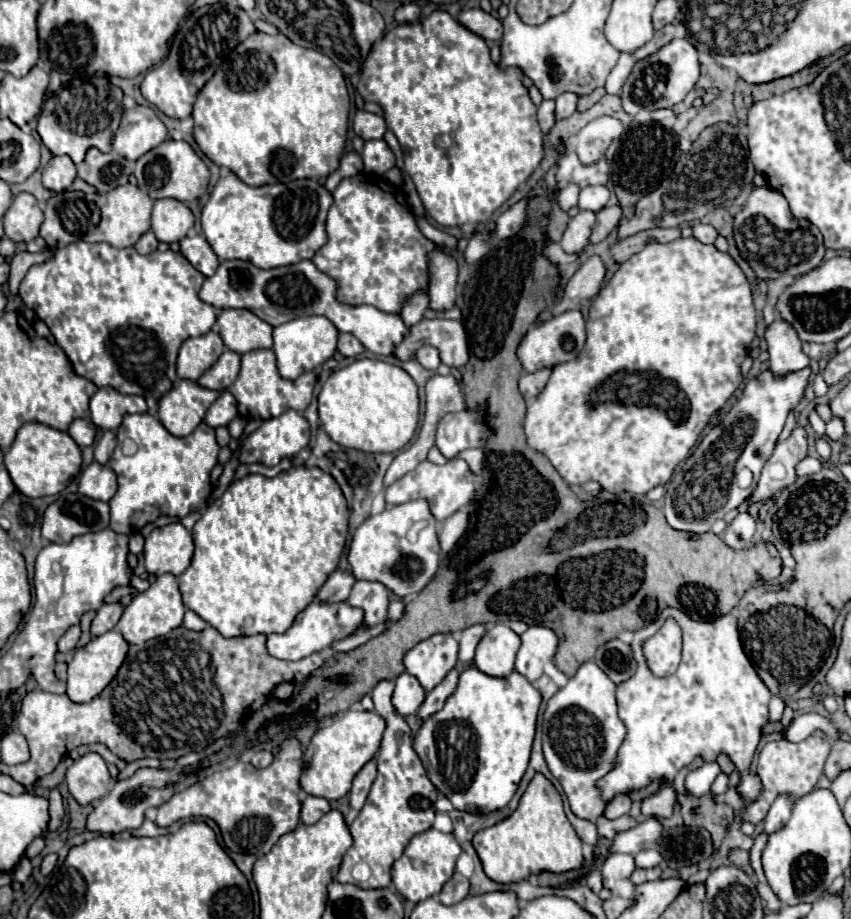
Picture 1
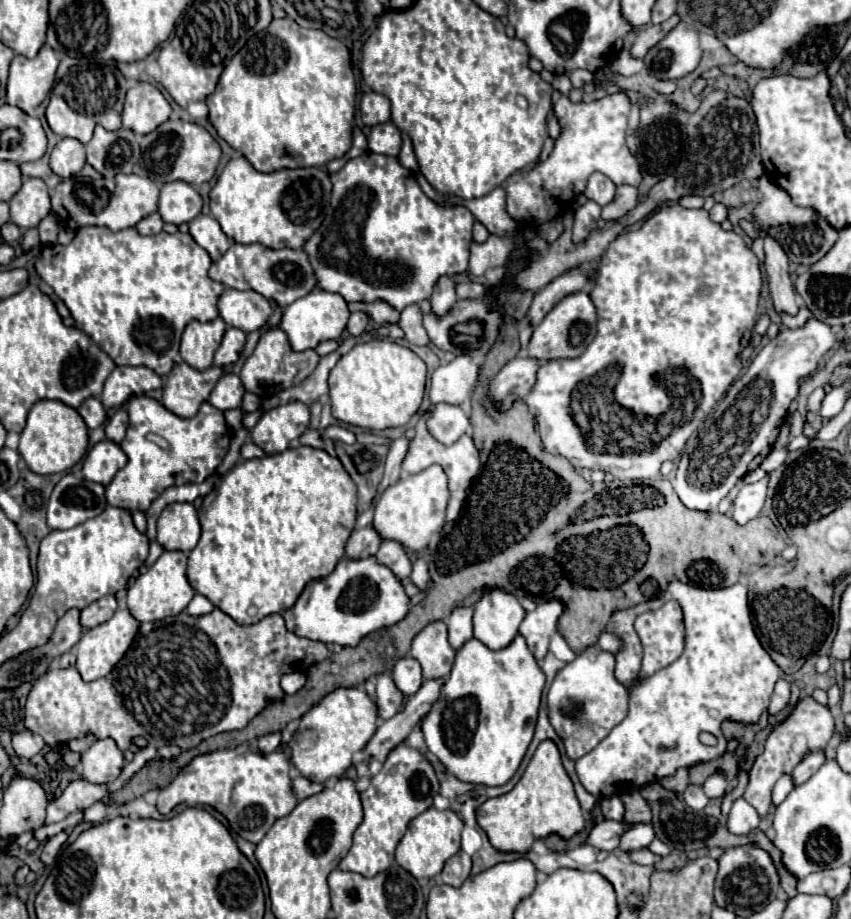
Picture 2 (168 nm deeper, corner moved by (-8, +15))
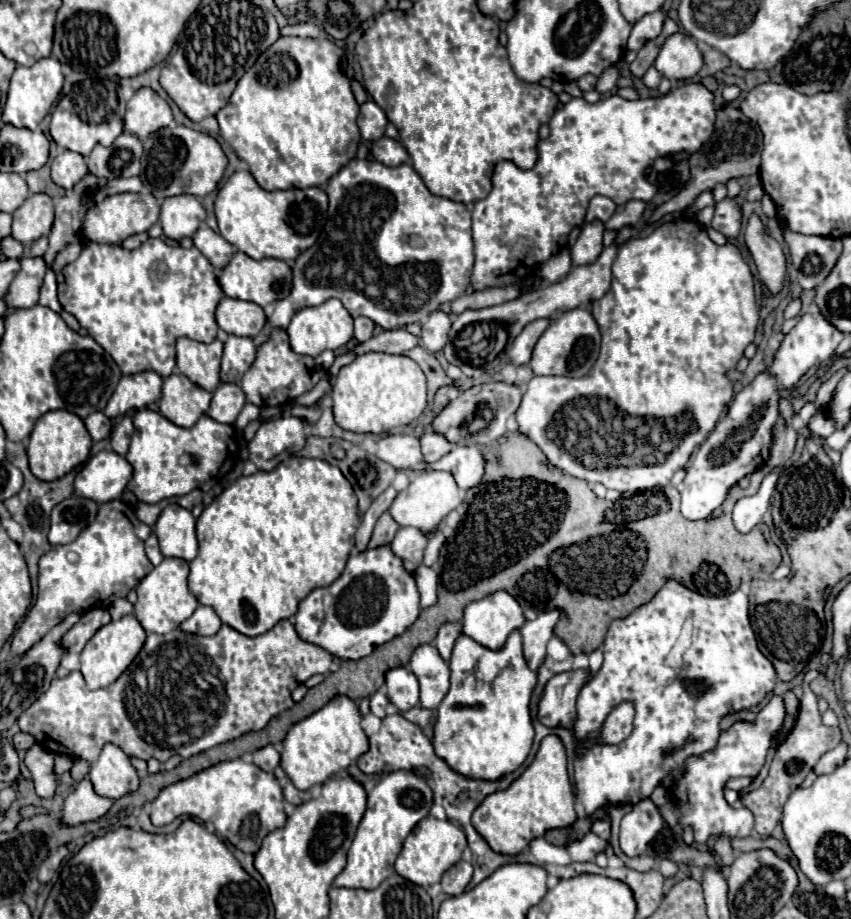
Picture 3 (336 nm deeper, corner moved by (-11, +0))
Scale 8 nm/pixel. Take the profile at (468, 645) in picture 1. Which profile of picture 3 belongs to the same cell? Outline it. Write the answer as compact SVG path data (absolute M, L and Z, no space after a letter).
M444 624L440 630L438 630L438 636L434 640L434 646L438 648L440 656L448 662L450 656L452 656L452 650L454 650L454 644L456 644L456 638L462 634L462 626L460 624Z

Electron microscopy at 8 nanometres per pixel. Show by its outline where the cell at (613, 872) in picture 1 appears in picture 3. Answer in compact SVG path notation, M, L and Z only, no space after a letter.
M644 798L622 818L620 824L620 848L626 856L642 856L652 838L662 830L662 816L650 798Z

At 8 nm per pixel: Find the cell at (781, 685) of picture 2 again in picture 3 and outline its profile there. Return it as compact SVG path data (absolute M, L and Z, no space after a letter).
M772 696L770 702L760 710L754 726L748 722L738 722L730 730L720 734L718 746L702 756L692 756L684 770L676 770L674 786L668 790L672 802L682 812L682 826L694 828L694 838L704 844L710 834L728 834L730 838L748 838L754 832L754 816L750 810L734 810L724 800L724 782L736 776L754 778L766 762L766 754L772 746L772 738L780 734L782 722L786 718L786 706L782 696Z

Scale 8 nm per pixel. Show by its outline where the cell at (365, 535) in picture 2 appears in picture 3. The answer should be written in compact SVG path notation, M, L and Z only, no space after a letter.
M384 512L384 516L380 516L380 520L376 522L376 528L372 532L372 538L370 538L366 550L378 548L382 544L392 544L396 532L398 532L398 524L392 520L392 516L388 512Z

